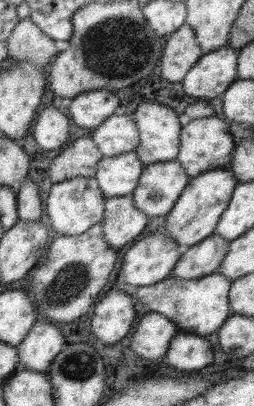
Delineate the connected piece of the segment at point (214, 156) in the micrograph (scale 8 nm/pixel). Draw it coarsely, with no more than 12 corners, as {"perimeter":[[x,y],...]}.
{"perimeter":[[219,117],[181,126],[176,161],[189,177],[228,167],[237,142]]}

